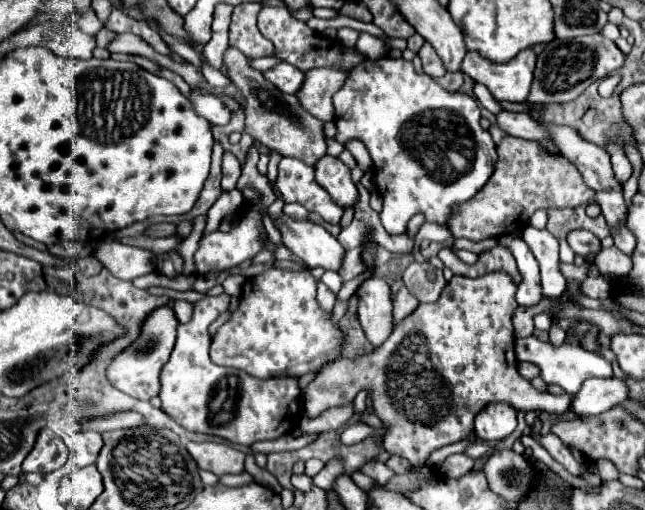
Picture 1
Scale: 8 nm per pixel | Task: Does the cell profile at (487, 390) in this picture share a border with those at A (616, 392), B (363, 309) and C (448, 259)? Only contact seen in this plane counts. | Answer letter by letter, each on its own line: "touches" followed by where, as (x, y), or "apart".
A: touches (571, 404)
B: touches (386, 338)
C: touches (488, 273)

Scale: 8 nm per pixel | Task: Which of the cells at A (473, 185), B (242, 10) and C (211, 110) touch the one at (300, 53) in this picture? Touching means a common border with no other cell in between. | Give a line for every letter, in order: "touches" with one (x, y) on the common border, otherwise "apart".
A: touches (356, 66)
B: touches (262, 33)
C: apart

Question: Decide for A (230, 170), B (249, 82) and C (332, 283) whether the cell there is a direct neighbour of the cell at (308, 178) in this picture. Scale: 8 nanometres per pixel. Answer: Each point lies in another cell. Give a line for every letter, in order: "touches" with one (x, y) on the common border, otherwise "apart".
A: apart
B: touches (299, 160)
C: apart

